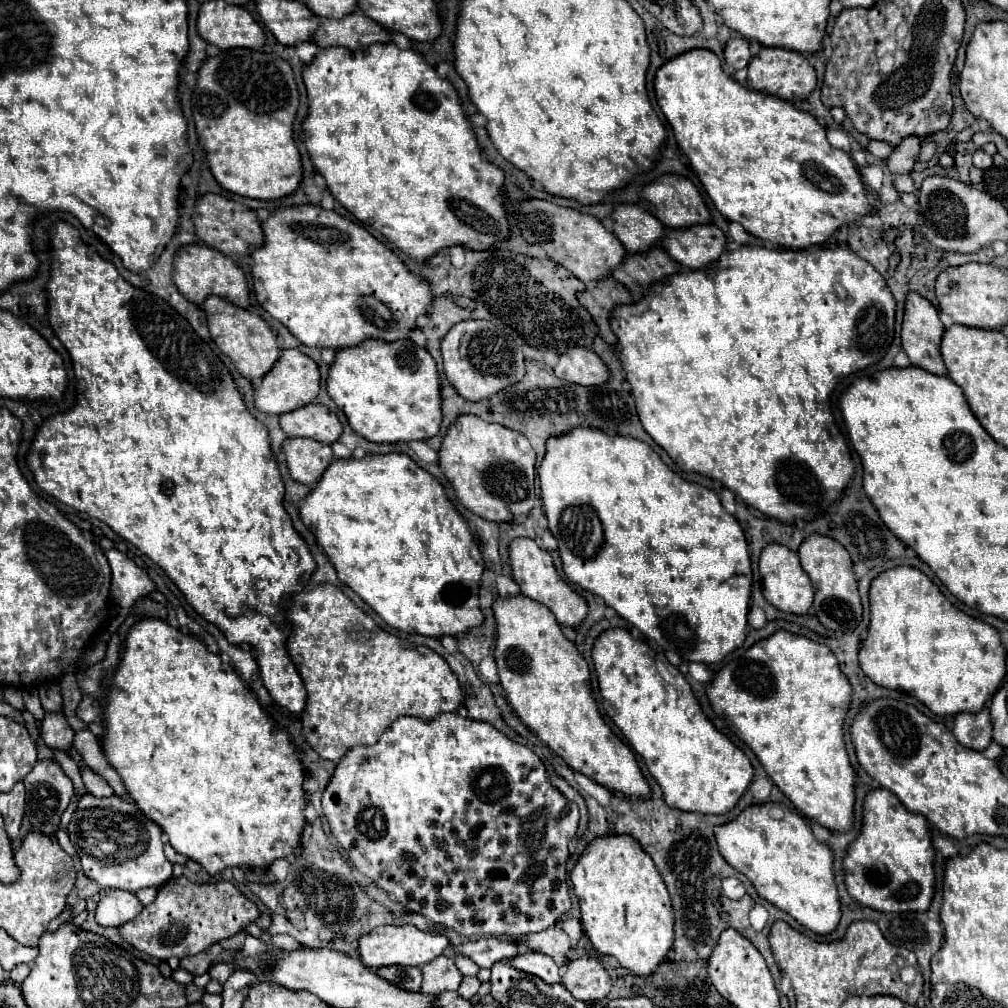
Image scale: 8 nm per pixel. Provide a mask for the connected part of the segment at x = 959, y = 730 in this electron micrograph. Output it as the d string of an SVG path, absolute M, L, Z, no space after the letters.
M980 711L976 715L972 713L958 713L956 719L954 719L954 729L952 729L954 737L966 745L968 749L974 749L974 751L984 751L990 743L992 743L992 723L990 723L990 715L988 711Z

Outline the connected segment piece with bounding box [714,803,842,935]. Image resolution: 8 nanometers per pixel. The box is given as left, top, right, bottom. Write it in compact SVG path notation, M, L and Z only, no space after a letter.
M784 803L752 805L752 807L746 807L738 815L738 819L716 827L714 833L716 833L716 841L722 857L754 883L762 899L790 913L798 923L802 923L806 929L814 933L830 935L838 927L842 917L842 907L840 907L836 881L834 881L834 853L824 841L818 841L814 837L804 817L800 817L796 811L792 811Z

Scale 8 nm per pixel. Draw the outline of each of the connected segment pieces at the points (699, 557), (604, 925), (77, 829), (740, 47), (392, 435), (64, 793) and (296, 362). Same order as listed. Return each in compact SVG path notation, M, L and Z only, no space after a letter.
M576 427L574 431L568 431L566 435L558 435L554 439L548 439L546 443L546 457L542 465L538 467L540 477L540 489L542 489L542 501L544 511L550 523L550 531L558 541L558 551L564 563L566 577L580 585L582 589L598 595L604 599L604 603L620 617L630 621L634 627L638 627L648 639L656 641L662 649L674 651L680 657L688 661L700 661L700 663L720 663L730 651L742 647L748 631L748 611L750 611L750 597L752 597L752 567L750 567L750 555L744 531L734 515L726 513L720 505L720 499L714 491L684 481L680 475L676 475L668 465L662 463L658 453L644 441L638 441L634 437L608 437L602 431Z
M608 835L602 839L594 839L594 843L586 849L586 853L572 869L570 881L580 901L584 933L590 937L594 949L604 955L616 957L618 963L632 975L650 977L658 969L658 965L666 961L668 951L674 945L672 899L666 891L662 877L658 875L658 869L654 867L654 861L648 855L644 855L642 847L638 847L628 835Z
M90 793L80 797L68 825L84 875L102 889L124 889L136 893L144 887L162 887L172 877L172 863L164 855L162 829L148 819L132 799L118 795L98 799Z
M732 37L726 47L724 47L724 59L726 59L726 65L734 67L734 69L744 69L748 63L750 63L750 45L746 39L742 37Z
M366 339L356 347L348 347L336 353L336 361L328 375L328 393L336 405L346 413L350 427L368 441L374 443L396 443L396 441L416 441L430 439L440 431L442 423L442 397L440 397L440 377L436 361L432 355L416 347L412 341L376 341Z
M46 759L46 761L38 761L34 765L30 775L26 775L24 785L26 785L26 817L30 821L30 827L34 831L40 831L44 835L54 837L60 827L60 817L66 811L70 799L74 797L72 781L64 775L64 771L58 763Z
M286 349L282 351L274 369L268 375L264 375L260 383L256 383L256 407L264 413L282 415L300 409L308 403L314 403L318 393L320 393L320 369L316 361L298 349Z

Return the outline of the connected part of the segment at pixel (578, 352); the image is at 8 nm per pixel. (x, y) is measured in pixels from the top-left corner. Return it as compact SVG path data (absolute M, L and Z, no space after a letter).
M574 347L568 353L560 355L560 361L554 369L556 369L554 373L560 379L578 383L584 387L604 385L610 379L610 371L606 363L592 349L586 349L586 347Z

